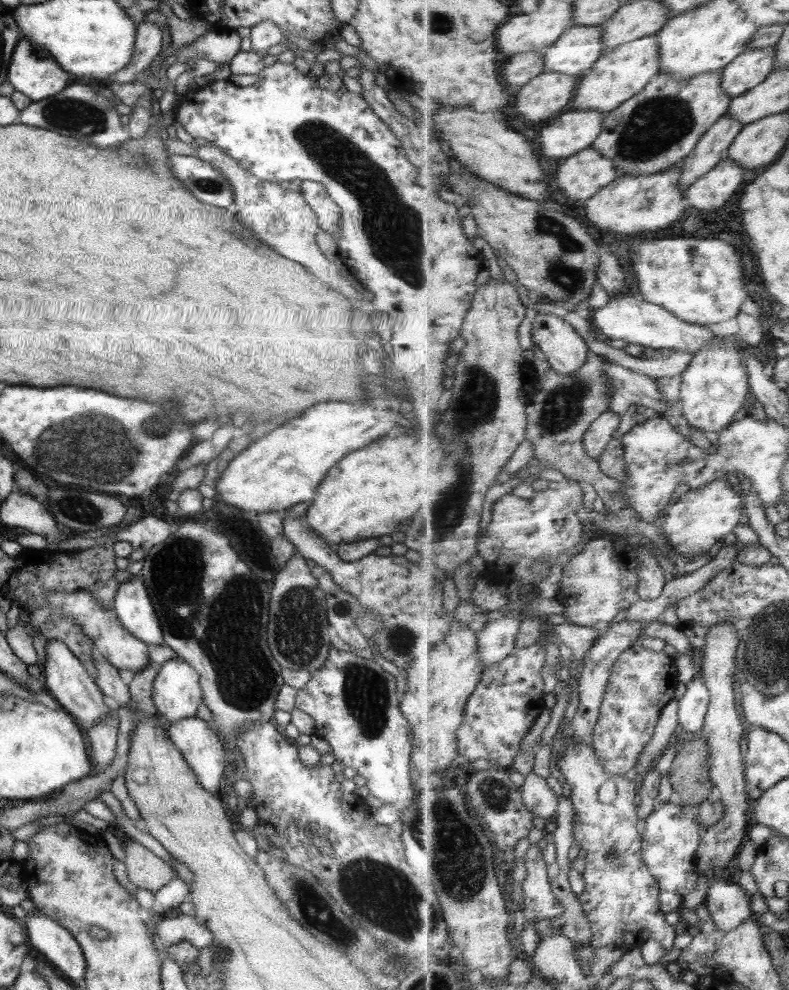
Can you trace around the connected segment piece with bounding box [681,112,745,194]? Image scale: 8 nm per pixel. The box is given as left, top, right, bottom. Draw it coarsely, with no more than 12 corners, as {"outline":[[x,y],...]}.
{"outline":[[728,113],[684,160],[685,192],[718,165],[745,128]]}

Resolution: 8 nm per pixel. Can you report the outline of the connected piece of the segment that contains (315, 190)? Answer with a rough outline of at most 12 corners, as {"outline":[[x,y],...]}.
{"outline":[[302,181],[300,191],[320,228],[335,238],[341,210],[320,182]]}

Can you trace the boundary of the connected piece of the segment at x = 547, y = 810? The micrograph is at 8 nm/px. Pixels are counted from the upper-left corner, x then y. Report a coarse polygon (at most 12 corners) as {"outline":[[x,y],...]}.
{"outline":[[523,778],[530,810],[546,822],[559,816],[560,799],[546,778]]}

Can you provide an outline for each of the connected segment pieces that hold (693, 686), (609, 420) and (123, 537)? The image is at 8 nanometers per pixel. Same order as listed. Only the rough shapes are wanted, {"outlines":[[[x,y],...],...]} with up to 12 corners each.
{"outlines":[[[703,676],[686,685],[680,724],[699,738],[706,726],[711,690]],[[606,412],[586,435],[589,455],[602,460],[621,414]],[[154,515],[115,532],[116,541],[149,551],[170,536]]]}

